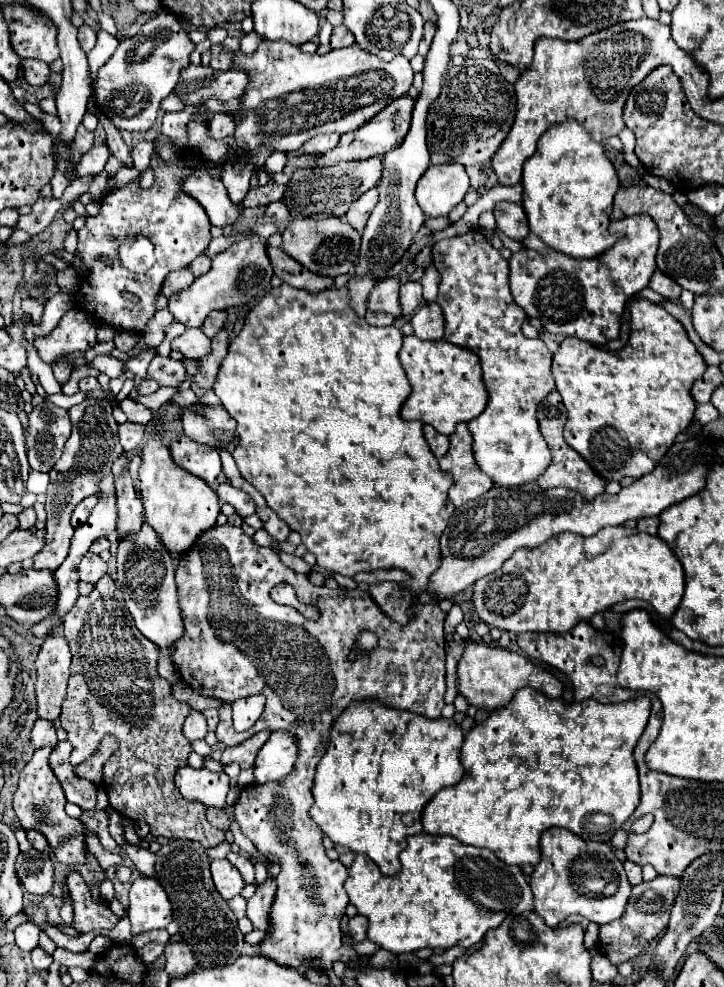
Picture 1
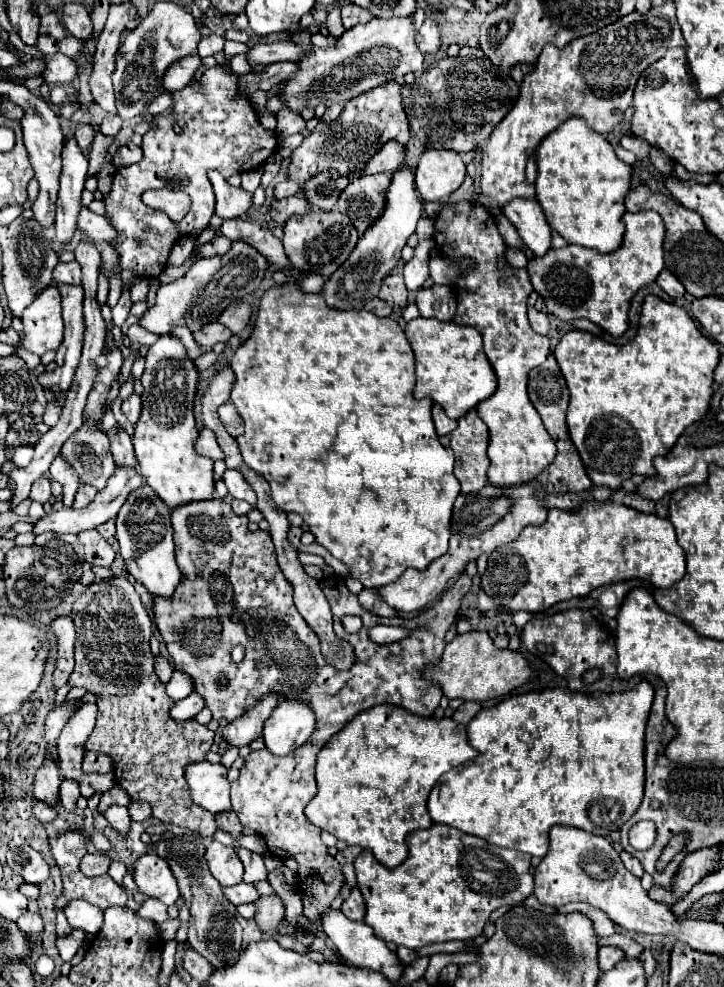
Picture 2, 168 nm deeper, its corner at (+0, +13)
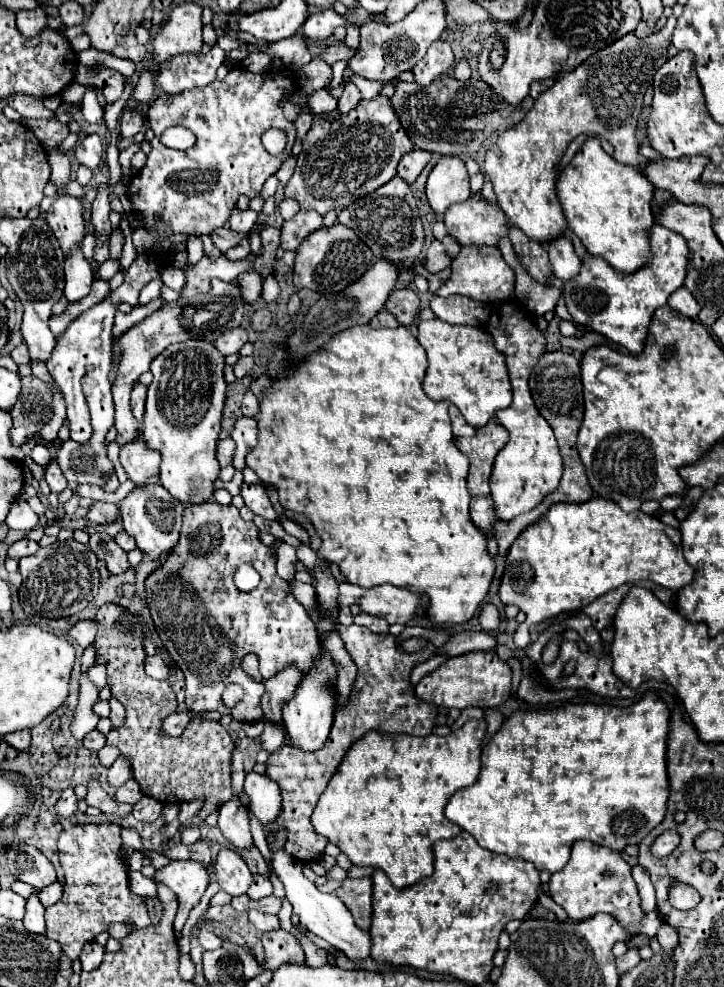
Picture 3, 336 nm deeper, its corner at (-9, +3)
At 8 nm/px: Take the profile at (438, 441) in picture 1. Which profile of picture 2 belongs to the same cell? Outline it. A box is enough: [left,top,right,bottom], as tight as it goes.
[432,403,456,437]

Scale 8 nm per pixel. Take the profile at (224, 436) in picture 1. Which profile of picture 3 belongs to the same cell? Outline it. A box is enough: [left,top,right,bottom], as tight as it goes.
[231,417,257,471]

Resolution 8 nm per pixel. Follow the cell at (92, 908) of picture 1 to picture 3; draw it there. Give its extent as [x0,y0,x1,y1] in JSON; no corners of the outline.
[45,823,151,961]

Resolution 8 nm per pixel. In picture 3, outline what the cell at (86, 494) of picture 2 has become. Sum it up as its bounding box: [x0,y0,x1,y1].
[89,501,119,525]

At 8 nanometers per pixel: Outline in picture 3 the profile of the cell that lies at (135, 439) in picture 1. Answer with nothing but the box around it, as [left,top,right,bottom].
[131,383,147,423]

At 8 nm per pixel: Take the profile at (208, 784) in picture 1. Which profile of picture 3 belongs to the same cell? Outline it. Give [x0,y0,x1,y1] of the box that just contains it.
[219,797,253,851]

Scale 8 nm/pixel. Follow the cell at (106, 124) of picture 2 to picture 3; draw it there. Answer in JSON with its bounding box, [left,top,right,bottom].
[119,109,147,137]

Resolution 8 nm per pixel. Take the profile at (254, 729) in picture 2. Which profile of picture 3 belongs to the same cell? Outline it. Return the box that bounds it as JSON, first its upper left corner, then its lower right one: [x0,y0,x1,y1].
[261,665,303,721]

